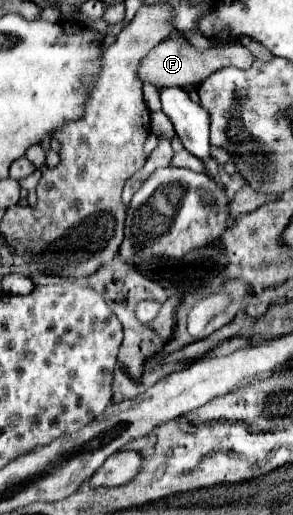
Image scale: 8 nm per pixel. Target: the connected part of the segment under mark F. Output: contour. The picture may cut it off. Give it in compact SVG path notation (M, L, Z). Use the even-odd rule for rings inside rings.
M174 32L170 38L162 40L142 58L140 68L138 68L138 78L142 82L150 82L156 88L200 84L200 82L204 82L204 78L208 78L208 74L212 74L224 66L250 66L252 60L254 60L254 56L238 40L219 44L208 50L200 50L200 48L194 48L182 34Z

